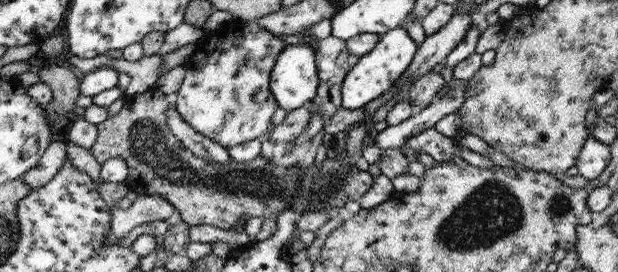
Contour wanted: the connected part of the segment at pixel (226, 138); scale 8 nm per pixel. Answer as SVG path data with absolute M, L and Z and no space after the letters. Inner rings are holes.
M234 18L218 29L209 31L195 43L196 50L183 65L185 78L175 94L174 103L182 119L196 132L228 148L254 140L272 128L272 116L279 106L271 89L271 75L278 56L286 47L280 35L254 22L240 22Z

